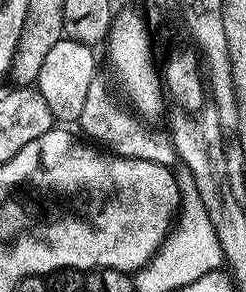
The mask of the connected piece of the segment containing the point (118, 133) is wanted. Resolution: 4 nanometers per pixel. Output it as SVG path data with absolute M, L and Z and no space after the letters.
M95 77L92 85L88 85L88 97L84 101L84 109L80 112L77 126L79 128L82 127L83 132L81 131L81 134L85 136L91 144L105 149L111 155L119 155L122 159L139 159L141 163L159 163L162 167L173 168L176 163L176 156L171 140L166 137L160 139L156 135L149 135L149 133L137 123L139 120L135 118L133 114L130 115L121 111L121 109L110 100L105 87L102 85L102 79Z

